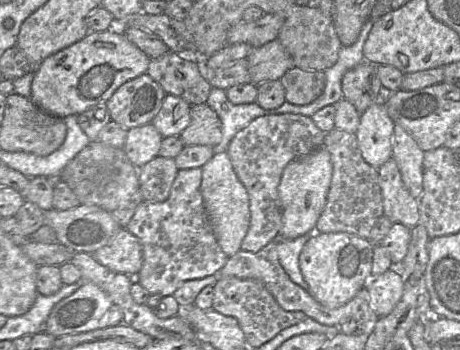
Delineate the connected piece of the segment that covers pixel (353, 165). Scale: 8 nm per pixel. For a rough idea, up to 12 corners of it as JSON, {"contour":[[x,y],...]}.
{"contour":[[355,133],[323,147],[333,173],[314,233],[368,239],[383,215],[379,172]]}

